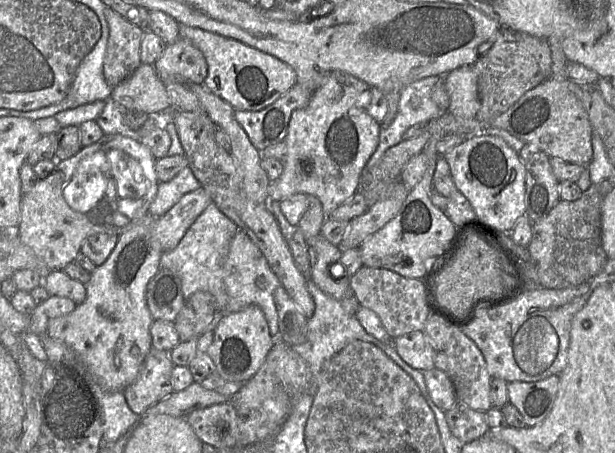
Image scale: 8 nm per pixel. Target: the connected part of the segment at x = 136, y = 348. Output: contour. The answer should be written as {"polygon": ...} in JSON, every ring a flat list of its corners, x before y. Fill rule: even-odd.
{"polygon":[[146,215,140,222,135,223,130,229,125,231,119,236,119,239,116,243,116,246,110,253,109,257,106,261,96,266,95,270,91,273,89,281,86,283,86,297,83,303,77,305,76,309,71,313,53,318,48,323,47,334,49,337,56,339,65,343,68,347,75,350,83,360,86,367,90,370,90,372,94,375,97,380,97,384,103,391,124,391,124,389,129,386,134,380,137,378,139,371,143,365,144,359,147,356,148,352,152,347,152,340,150,334,150,327,154,321,151,316,151,313,148,309,146,302,146,288,149,281,156,275,156,273,160,270,160,258,162,255,162,250,159,242,153,237,153,220,157,217,151,217,150,215]]}

